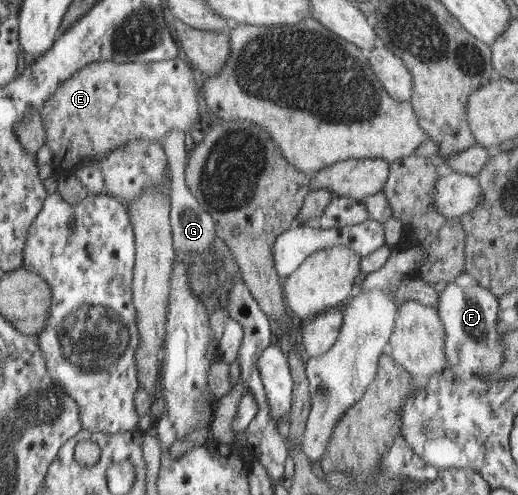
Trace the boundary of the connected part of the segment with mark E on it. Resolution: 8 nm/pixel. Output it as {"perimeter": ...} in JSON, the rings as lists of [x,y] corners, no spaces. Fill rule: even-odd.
{"perimeter":[[[182,58],[159,62],[138,62],[120,64],[118,62],[92,62],[84,66],[64,84],[49,101],[44,100],[41,119],[47,132],[46,145],[52,151],[51,172],[60,182],[72,177],[82,168],[99,166],[100,162],[116,147],[132,141],[158,141],[160,144],[168,131],[178,129],[189,134],[194,122],[200,122],[198,82],[194,80],[192,68]]]}

